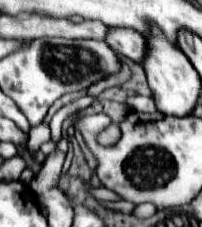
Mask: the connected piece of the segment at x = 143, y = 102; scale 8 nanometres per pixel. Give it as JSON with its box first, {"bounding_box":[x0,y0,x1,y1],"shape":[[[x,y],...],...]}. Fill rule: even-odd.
{"bounding_box":[125,94,155,114],"shape":[[[139,94],[129,96],[129,98],[125,100],[125,106],[127,106],[129,110],[139,110],[139,112],[147,112],[147,114],[155,110],[155,106],[151,104],[151,98],[145,98],[145,96],[139,96]]]}

